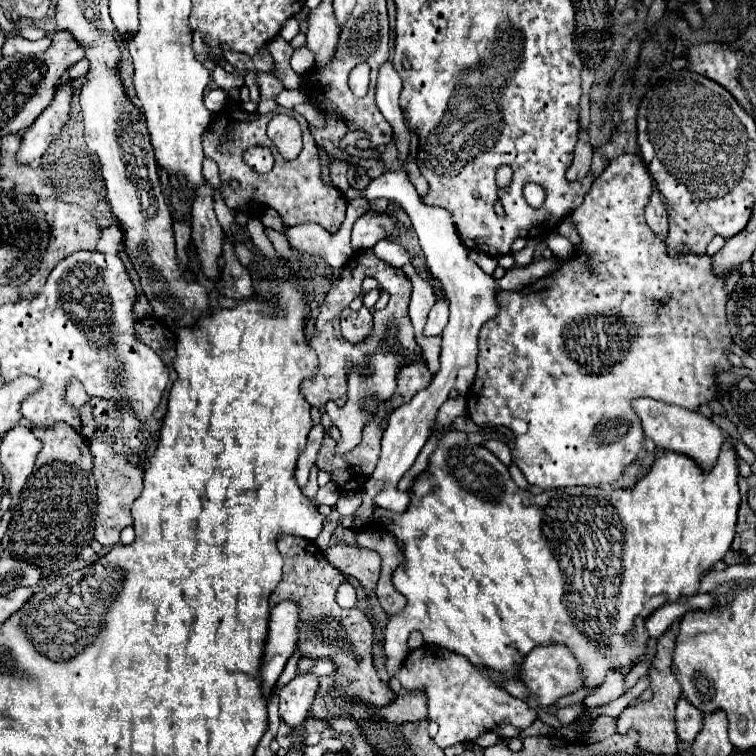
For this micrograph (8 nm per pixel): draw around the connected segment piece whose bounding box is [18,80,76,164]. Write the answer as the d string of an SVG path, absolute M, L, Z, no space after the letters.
M74 80L58 84L52 104L48 104L44 114L40 114L40 120L36 120L36 124L32 124L32 128L28 128L22 136L22 146L18 150L20 164L32 164L42 158L48 146L58 138L62 126L68 122L74 90Z

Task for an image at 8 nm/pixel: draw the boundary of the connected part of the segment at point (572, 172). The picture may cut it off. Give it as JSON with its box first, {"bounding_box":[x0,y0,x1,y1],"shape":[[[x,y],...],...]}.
{"bounding_box":[568,130,594,182],"shape":[[[582,130],[578,132],[578,144],[576,144],[576,154],[574,154],[574,162],[568,170],[568,180],[574,182],[574,180],[580,180],[588,174],[590,170],[590,162],[592,162],[592,152],[594,152],[594,146],[590,144],[590,136],[588,136],[588,130]]]}

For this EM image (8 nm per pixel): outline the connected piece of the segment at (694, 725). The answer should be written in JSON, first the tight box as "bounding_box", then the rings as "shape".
{"bounding_box":[676,698,704,744],"shape":[[[680,698],[678,706],[676,706],[676,726],[678,726],[680,742],[684,742],[684,744],[694,742],[694,738],[702,730],[702,720],[704,720],[704,714],[698,708],[694,708],[692,704],[688,704],[688,700]]]}

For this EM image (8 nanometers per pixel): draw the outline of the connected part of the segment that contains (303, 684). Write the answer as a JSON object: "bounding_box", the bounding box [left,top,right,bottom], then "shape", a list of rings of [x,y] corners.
{"bounding_box":[280,676,318,730],"shape":[[[296,676],[286,688],[280,690],[280,716],[292,730],[304,730],[308,710],[318,690],[318,676]]]}

